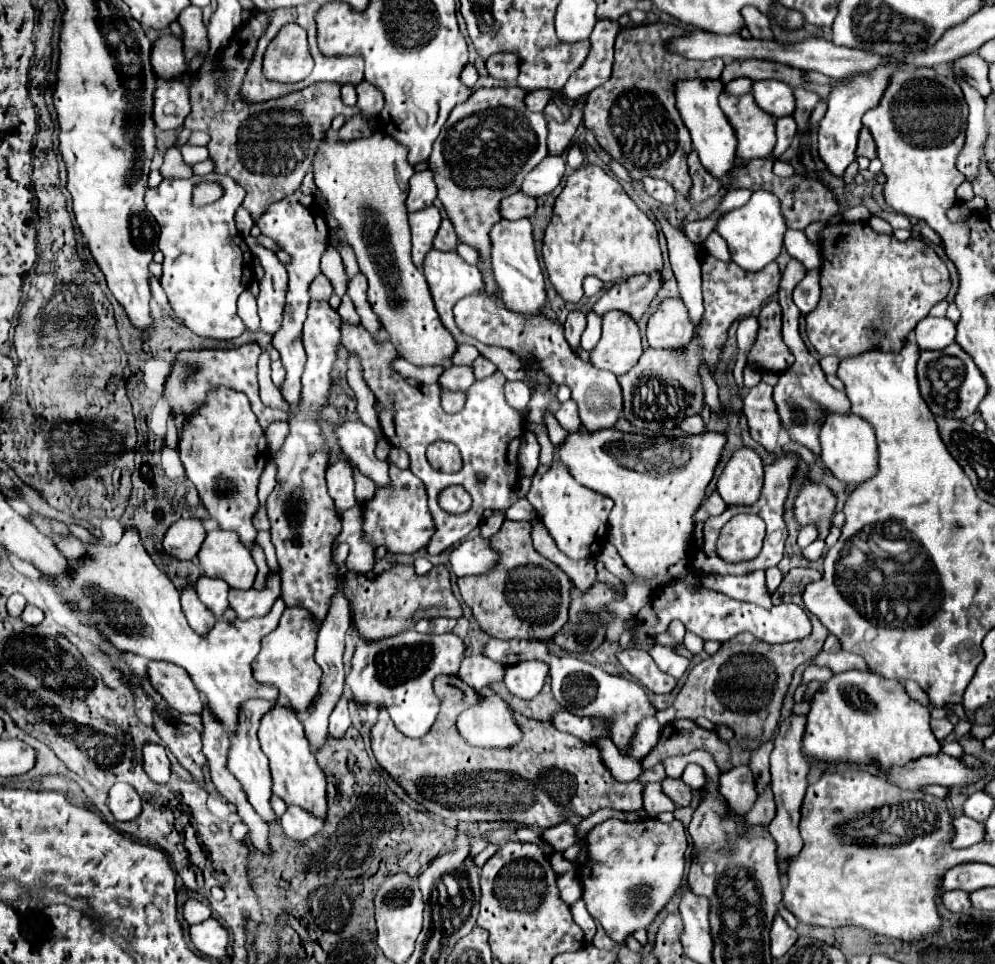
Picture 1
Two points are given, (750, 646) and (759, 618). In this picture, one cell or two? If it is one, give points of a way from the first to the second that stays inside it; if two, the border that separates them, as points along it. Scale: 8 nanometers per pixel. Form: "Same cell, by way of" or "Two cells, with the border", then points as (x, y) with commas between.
Two cells, with the border (722, 643), (732, 640), (735, 636), (742, 633), (753, 634), (759, 640), (769, 644), (793, 642)

